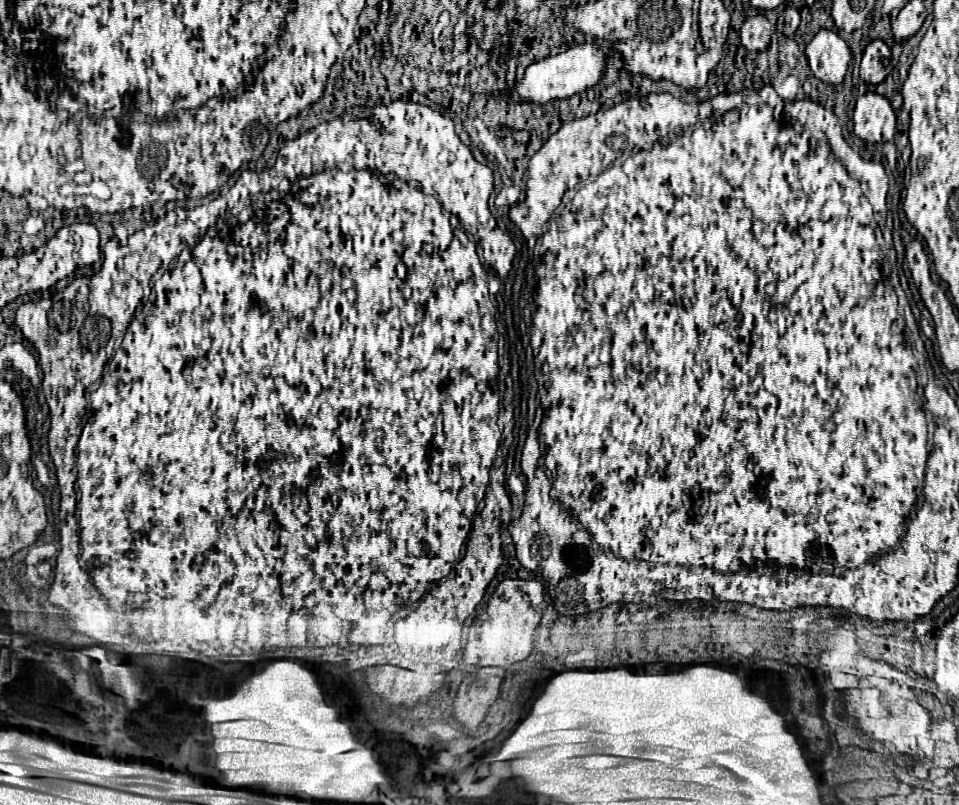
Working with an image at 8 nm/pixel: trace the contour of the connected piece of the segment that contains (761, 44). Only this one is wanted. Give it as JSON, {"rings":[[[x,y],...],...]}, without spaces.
{"rings":[[[751,15],[745,19],[741,31],[741,43],[747,47],[747,51],[763,51],[769,47],[771,41],[771,27],[765,15]]]}

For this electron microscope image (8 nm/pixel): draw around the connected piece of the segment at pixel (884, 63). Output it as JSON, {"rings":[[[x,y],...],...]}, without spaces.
{"rings":[[[871,41],[863,51],[861,79],[865,83],[881,83],[891,73],[891,51],[883,41]]]}

